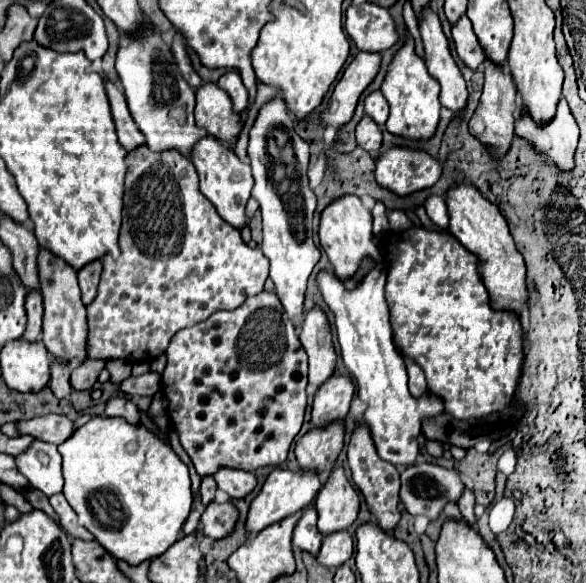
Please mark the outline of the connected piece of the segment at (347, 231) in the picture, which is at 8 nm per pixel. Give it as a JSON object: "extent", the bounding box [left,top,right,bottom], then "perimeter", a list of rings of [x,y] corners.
{"extent":[319,194,383,280],"perimeter":[[[351,194],[333,200],[321,212],[319,242],[321,242],[323,250],[327,252],[329,262],[333,264],[337,276],[341,276],[341,280],[351,278],[357,272],[363,256],[371,256],[377,262],[383,260],[383,250],[379,248],[379,242],[373,238],[373,232],[371,232],[371,212],[367,208],[363,208],[363,204],[357,196],[351,196]]]}

